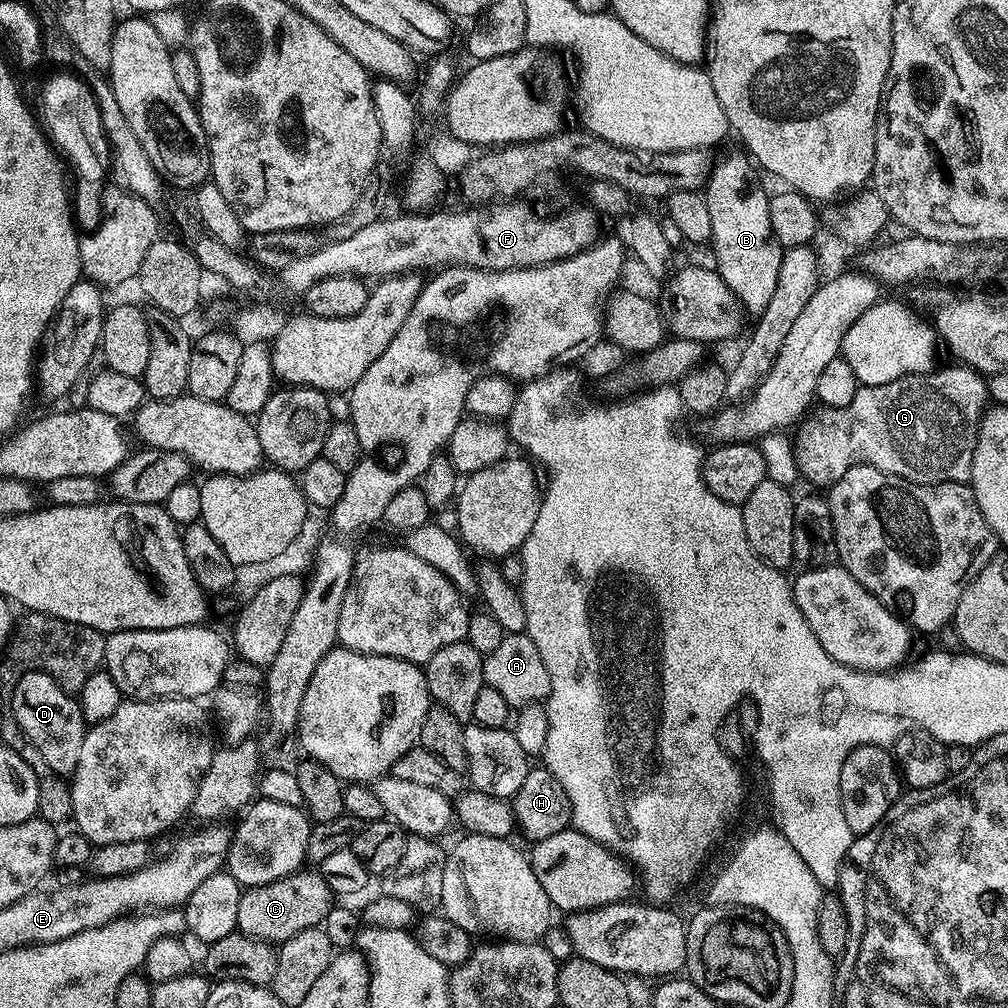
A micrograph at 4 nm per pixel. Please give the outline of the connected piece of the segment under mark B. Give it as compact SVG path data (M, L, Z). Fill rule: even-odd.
M747 155L724 156L711 165L708 183L703 189L706 206L710 206L712 247L716 250L715 271L749 313L766 310L774 286L778 286L778 268L782 266L782 251L770 226L769 193L760 185L761 173Z

